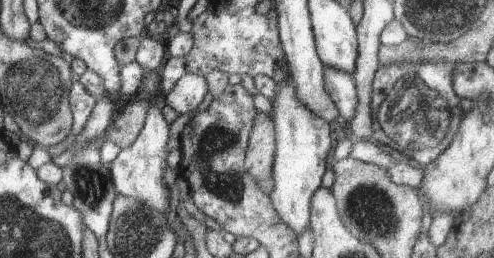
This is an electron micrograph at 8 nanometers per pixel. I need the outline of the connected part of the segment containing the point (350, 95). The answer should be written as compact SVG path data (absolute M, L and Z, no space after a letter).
M325 65L323 75L326 92L339 110L341 121L346 125L354 116L358 102L352 73Z

